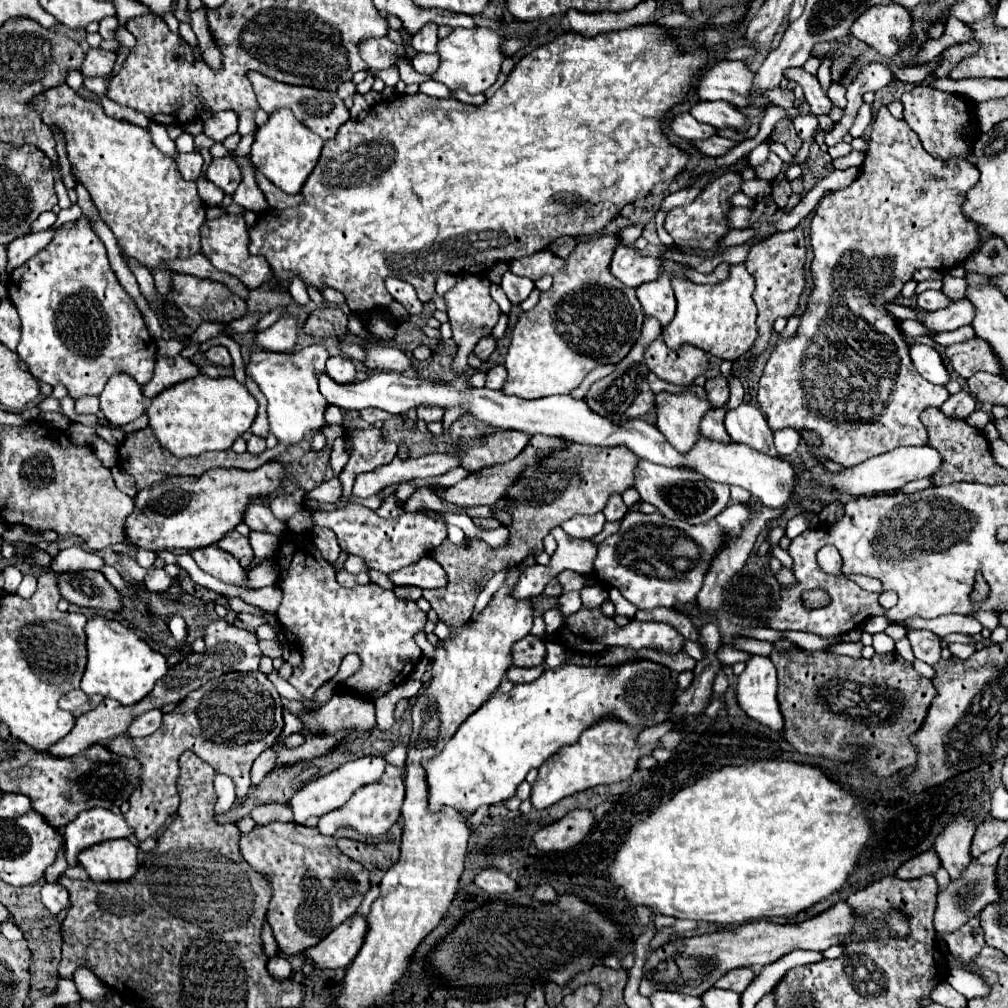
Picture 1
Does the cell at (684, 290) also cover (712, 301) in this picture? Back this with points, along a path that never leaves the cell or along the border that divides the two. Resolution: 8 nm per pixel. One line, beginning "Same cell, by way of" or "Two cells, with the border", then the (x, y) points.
Same cell, by way of (699, 300)

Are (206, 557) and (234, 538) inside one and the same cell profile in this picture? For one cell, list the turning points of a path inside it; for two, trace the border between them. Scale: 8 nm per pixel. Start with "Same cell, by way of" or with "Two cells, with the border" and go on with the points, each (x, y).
Two cells, with the border (216, 544), (225, 552), (232, 554), (234, 559), (239, 560), (248, 569)

